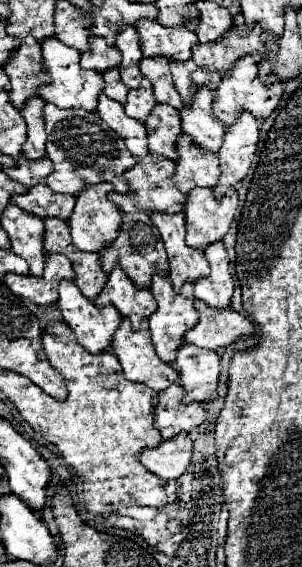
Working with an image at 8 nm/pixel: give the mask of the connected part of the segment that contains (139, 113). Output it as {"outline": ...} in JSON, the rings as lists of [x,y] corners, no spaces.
{"outline":[[[144,77],[140,87],[138,89],[130,89],[128,91],[128,99],[126,99],[126,105],[124,105],[124,111],[138,119],[138,121],[144,121],[148,117],[148,111],[154,107],[156,99],[152,95],[152,87],[150,87],[150,81]]]}

